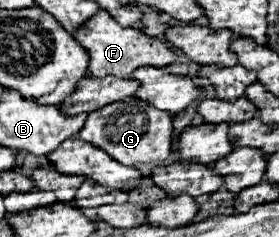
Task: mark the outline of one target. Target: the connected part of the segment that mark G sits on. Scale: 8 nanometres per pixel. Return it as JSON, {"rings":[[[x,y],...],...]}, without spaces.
{"rings":[[[126,98],[88,114],[88,120],[78,136],[102,148],[114,160],[126,166],[160,162],[172,154],[172,116],[168,112],[158,112],[156,108],[150,108],[140,98]]]}

